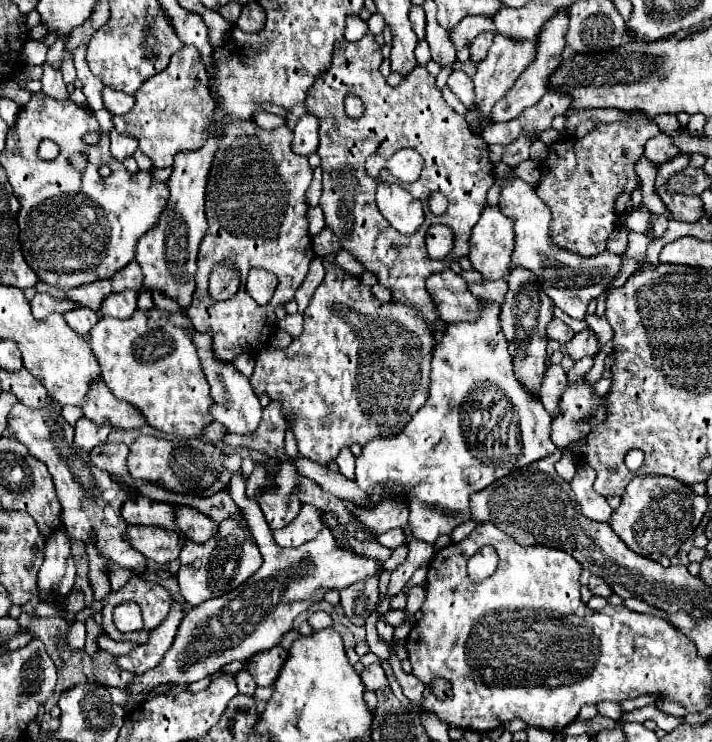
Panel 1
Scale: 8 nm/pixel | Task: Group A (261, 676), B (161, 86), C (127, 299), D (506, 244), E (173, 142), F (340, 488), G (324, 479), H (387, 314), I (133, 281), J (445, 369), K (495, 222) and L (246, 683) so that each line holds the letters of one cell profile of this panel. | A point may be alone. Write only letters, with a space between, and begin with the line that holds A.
A
B E
C
D K
F G
H
I
J
L

